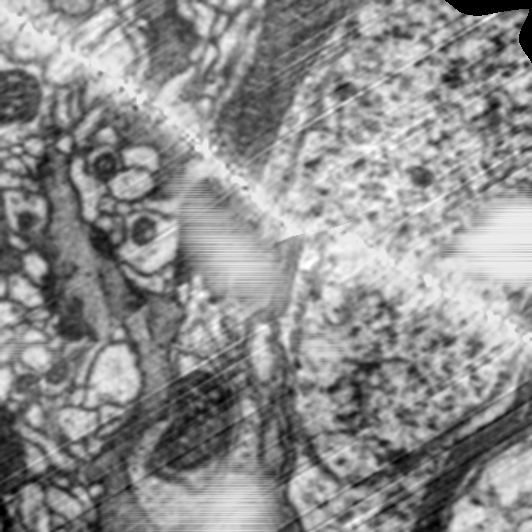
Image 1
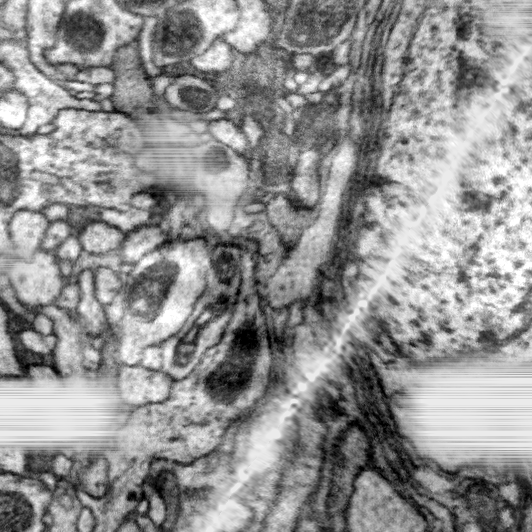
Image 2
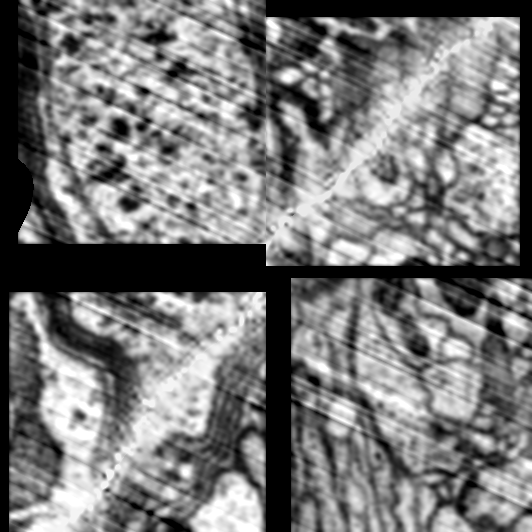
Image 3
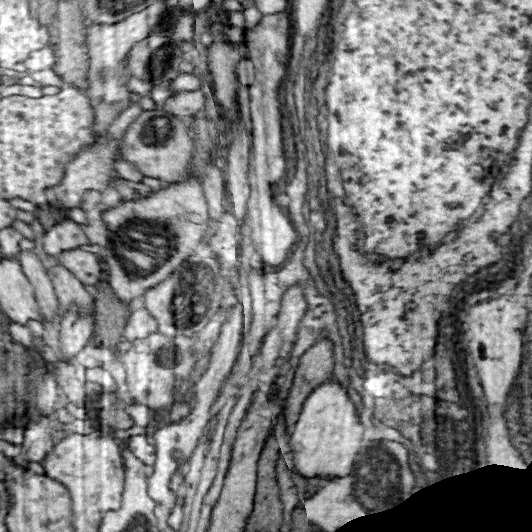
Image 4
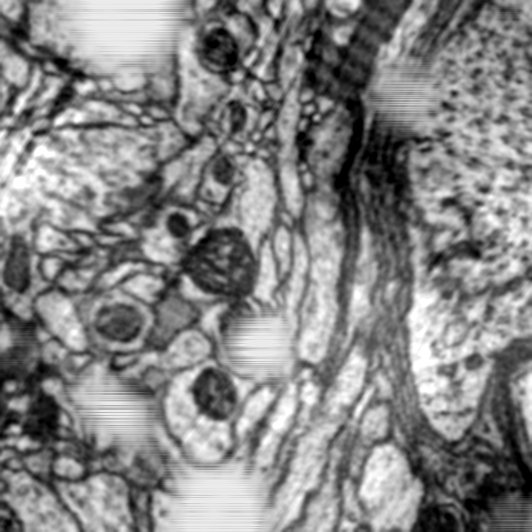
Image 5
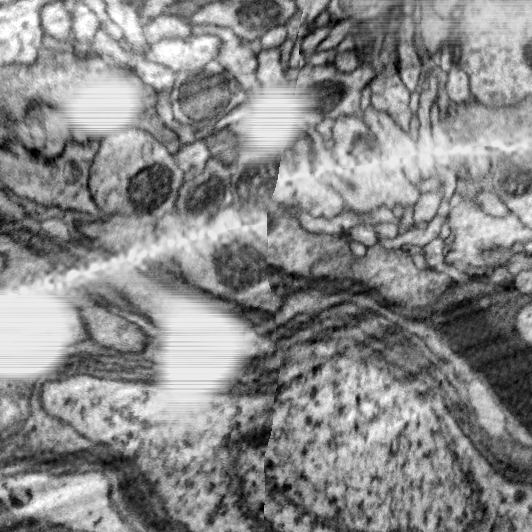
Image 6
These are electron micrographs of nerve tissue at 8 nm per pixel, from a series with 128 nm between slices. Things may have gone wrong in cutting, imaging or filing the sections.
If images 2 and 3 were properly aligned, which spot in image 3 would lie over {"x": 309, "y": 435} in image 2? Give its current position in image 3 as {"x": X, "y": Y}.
{"x": 313, "y": 452}

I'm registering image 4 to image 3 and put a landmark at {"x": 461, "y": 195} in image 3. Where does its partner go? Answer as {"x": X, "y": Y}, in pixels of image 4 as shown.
{"x": 73, "y": 159}

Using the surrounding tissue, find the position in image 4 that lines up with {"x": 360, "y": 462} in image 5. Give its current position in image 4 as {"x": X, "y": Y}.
{"x": 305, "y": 386}

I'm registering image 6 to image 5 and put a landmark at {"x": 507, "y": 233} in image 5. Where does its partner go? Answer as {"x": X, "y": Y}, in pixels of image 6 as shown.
{"x": 254, "y": 459}

